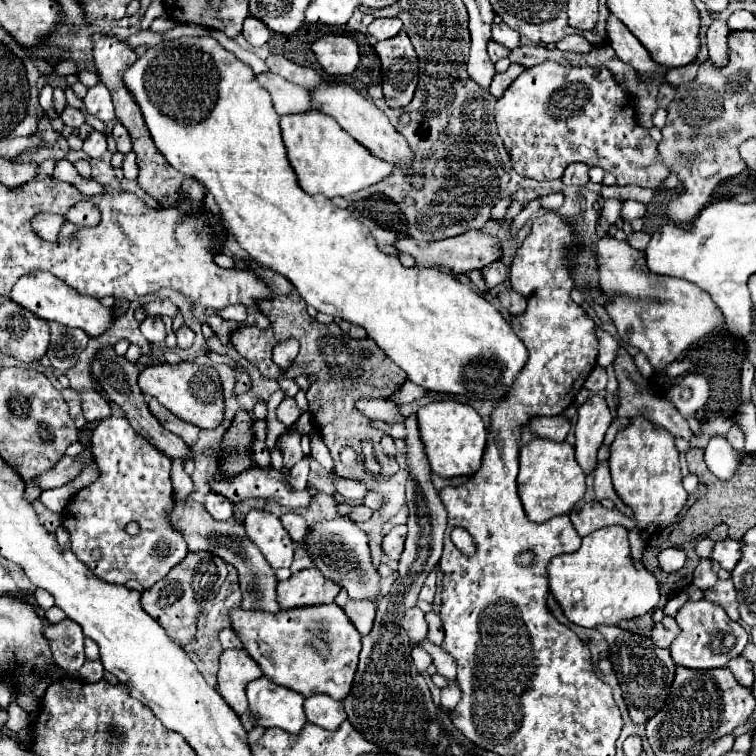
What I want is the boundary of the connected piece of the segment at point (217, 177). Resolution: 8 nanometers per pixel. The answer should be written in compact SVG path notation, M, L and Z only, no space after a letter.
M181 37L177 41L163 41L159 43L157 47L153 49L147 49L145 55L141 55L129 69L129 73L125 73L125 85L127 89L133 93L135 101L139 103L141 111L143 111L143 117L145 117L145 123L151 131L151 137L157 145L157 149L165 155L165 159L175 167L179 169L181 173L189 175L189 177L195 177L201 185L205 185L219 209L221 209L221 215L223 215L223 221L229 225L233 237L237 239L237 243L259 263L259 265L265 265L265 269L271 269L271 271L277 271L281 273L283 277L287 277L295 289L299 291L299 295L307 301L307 305L315 307L317 311L321 313L329 313L333 317L341 317L345 321L351 321L355 325L361 325L367 335L389 355L389 359L393 363L397 363L405 373L407 373L407 379L413 381L415 385L421 385L425 387L427 391L437 391L437 393L451 393L451 395L463 395L467 397L469 401L501 401L513 381L517 379L517 375L521 373L521 369L525 367L525 361L527 361L527 347L523 345L523 341L513 333L511 325L503 319L503 315L487 301L483 299L479 293L475 293L469 285L457 281L455 277L451 277L449 273L443 273L439 271L437 267L429 267L429 269L421 269L421 267L411 267L411 269L405 269L397 255L387 255L387 253L381 253L377 249L377 243L373 239L373 235L369 233L369 229L359 223L347 209L339 209L339 207L333 207L333 203L329 199L325 199L323 195L309 195L305 193L301 187L299 187L299 181L297 181L297 175L293 173L293 167L289 165L289 159L287 159L287 149L283 145L283 139L281 139L281 129L279 129L279 115L275 113L273 109L273 103L271 103L271 97L269 93L257 83L255 75L253 75L253 69L249 65L245 65L243 61L239 61L231 51L223 49L213 37Z

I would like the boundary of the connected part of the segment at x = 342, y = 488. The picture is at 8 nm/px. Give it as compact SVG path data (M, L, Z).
M337 477L333 479L333 485L335 485L335 491L349 499L349 501L357 501L357 499L363 499L365 493L369 491L369 487L361 481L353 481L353 479L345 479L345 477Z

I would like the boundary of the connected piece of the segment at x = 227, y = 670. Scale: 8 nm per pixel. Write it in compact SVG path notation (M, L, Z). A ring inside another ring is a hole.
M229 649L221 653L219 673L217 673L217 691L233 707L237 715L247 713L249 701L245 695L247 683L259 679L263 673L259 665L243 649Z

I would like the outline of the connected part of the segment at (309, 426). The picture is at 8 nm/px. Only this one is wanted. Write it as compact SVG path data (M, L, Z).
M305 411L299 419L297 419L297 423L293 425L293 429L289 429L289 431L301 431L301 433L311 433L313 431L313 417L311 417L311 413L309 411Z

